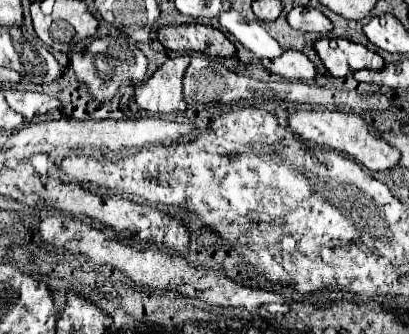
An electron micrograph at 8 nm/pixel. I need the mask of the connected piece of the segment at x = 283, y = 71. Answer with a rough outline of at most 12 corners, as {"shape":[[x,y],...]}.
{"shape":[[287,49],[261,59],[271,73],[289,81],[311,81],[313,63],[301,51]]}

